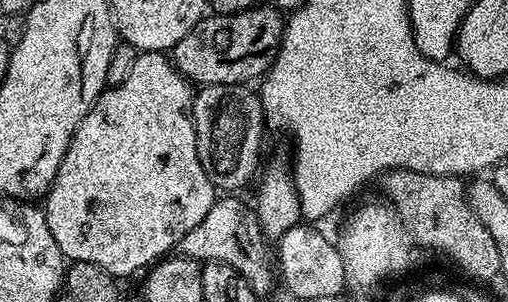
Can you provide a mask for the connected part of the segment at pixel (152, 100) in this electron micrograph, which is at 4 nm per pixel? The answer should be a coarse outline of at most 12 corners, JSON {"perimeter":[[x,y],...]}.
{"perimeter":[[143,52],[44,197],[67,261],[115,278],[212,210],[195,89]]}

